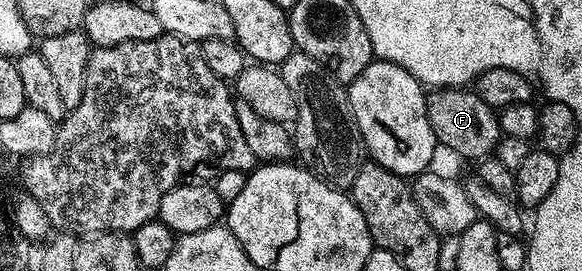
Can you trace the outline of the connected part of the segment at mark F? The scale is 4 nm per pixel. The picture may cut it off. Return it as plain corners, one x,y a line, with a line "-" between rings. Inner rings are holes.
434,89
429,92
426,108
428,121
432,125
432,133
439,144
442,143
450,151
455,151
462,159
481,161
489,159
498,150
498,143
504,138
502,126
498,124
499,112
489,107
477,93
470,89

